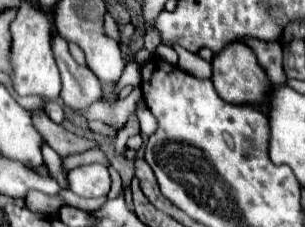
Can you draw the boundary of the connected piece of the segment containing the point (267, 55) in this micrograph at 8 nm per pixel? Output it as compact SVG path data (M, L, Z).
M242 39L258 57L260 65L264 65L270 81L274 85L284 85L286 75L282 69L282 45L278 41L260 41L260 39Z

